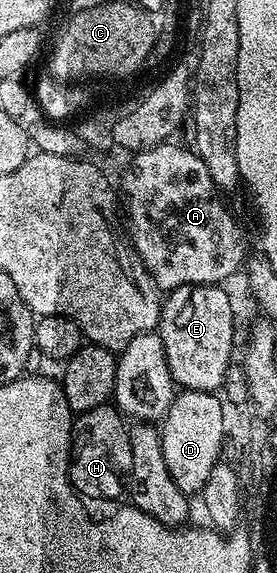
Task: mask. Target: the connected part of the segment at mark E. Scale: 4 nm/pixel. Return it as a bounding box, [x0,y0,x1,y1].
[155,284,233,393]

